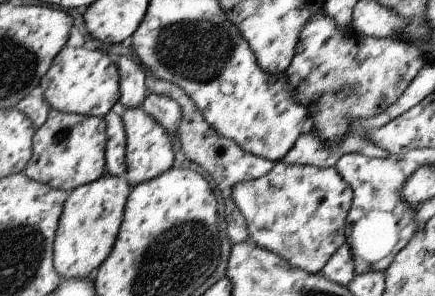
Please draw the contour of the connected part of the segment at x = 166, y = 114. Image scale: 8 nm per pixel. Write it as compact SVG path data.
M149 91L142 107L157 123L163 125L172 134L181 125L182 108L173 98L166 95L153 94Z

